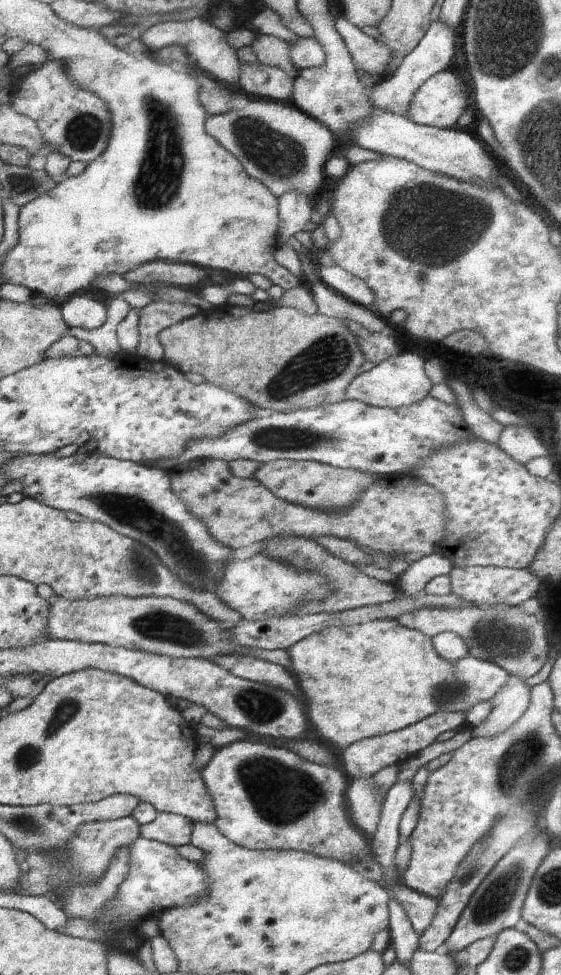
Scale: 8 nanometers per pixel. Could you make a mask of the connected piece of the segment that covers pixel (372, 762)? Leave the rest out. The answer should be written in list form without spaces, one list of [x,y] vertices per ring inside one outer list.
[[[435,712],[433,715],[404,727],[402,730],[356,741],[342,750],[340,758],[343,760],[344,768],[348,770],[348,774],[353,779],[368,779],[383,768],[388,768],[390,765],[400,765],[402,762],[407,761],[408,757],[418,754],[421,750],[434,743],[442,732],[458,730],[464,726],[466,720],[466,713]]]

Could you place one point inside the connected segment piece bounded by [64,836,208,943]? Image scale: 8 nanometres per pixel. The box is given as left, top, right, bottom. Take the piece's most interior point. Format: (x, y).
(159, 878)

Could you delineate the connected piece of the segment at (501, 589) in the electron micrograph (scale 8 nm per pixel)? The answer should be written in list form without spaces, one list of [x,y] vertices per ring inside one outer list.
[[[454,567],[448,574],[451,592],[466,603],[479,606],[510,605],[522,606],[530,597],[538,594],[540,578],[528,569],[511,569],[510,567]]]

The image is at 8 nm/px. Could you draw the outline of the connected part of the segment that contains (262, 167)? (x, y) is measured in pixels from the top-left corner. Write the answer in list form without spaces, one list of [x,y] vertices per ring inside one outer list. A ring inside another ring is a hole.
[[[272,99],[249,100],[240,110],[229,110],[227,113],[212,115],[205,121],[206,132],[217,140],[228,152],[231,152],[244,167],[249,177],[259,180],[279,199],[290,191],[298,191],[308,196],[312,203],[322,196],[324,186],[325,164],[335,154],[334,136],[322,123],[296,109],[286,102]]]

